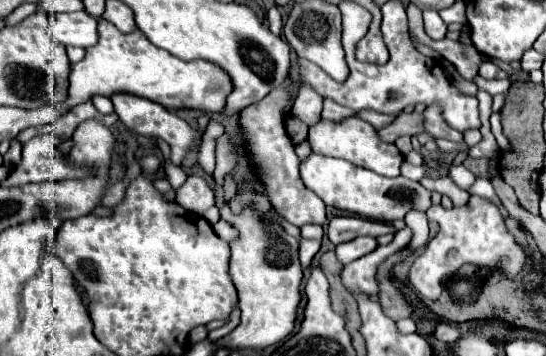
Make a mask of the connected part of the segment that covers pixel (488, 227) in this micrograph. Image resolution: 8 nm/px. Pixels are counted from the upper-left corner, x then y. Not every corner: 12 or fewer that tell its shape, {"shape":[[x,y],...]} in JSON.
{"shape":[[481,197],[431,207],[439,233],[415,257],[411,287],[437,299],[465,263],[527,269],[499,209]]}

